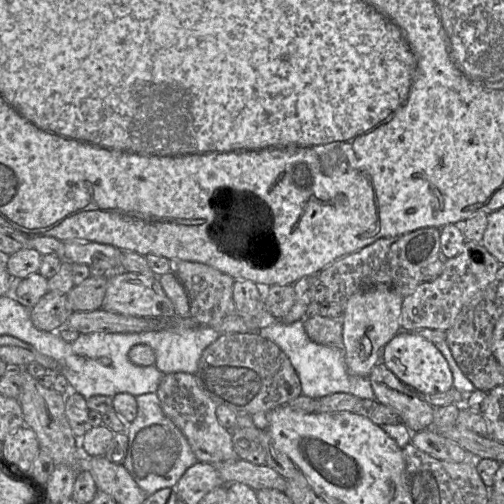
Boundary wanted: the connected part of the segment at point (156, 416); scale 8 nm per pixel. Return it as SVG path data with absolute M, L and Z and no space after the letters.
M156 393L136 396L137 415L127 425L128 449L123 465L147 495L176 486L188 468L198 462L184 434L163 413Z

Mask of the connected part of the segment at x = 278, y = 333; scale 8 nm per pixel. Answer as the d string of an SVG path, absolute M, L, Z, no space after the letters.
M276 320L258 331L259 335L273 341L288 356L298 374L302 394L319 399L334 393L350 393L360 399L376 400L368 377L351 374L348 370L345 351L342 347L317 344L307 335L304 321L291 324Z

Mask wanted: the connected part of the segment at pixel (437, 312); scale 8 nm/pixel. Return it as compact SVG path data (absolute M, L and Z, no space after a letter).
M466 241L460 254L444 261L442 273L433 281L422 282L403 298L401 329L438 329L446 331L455 322L463 307L494 280L501 264L481 244Z

